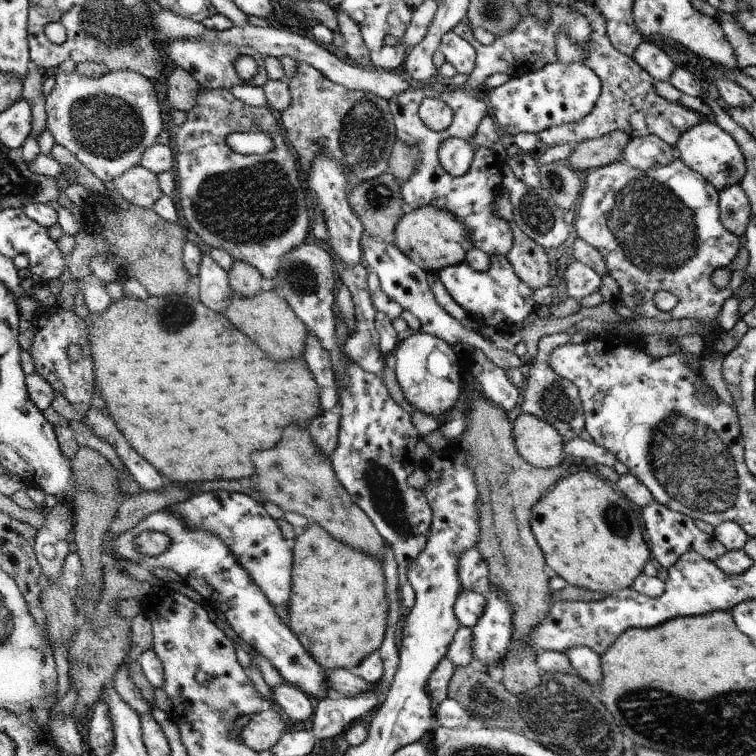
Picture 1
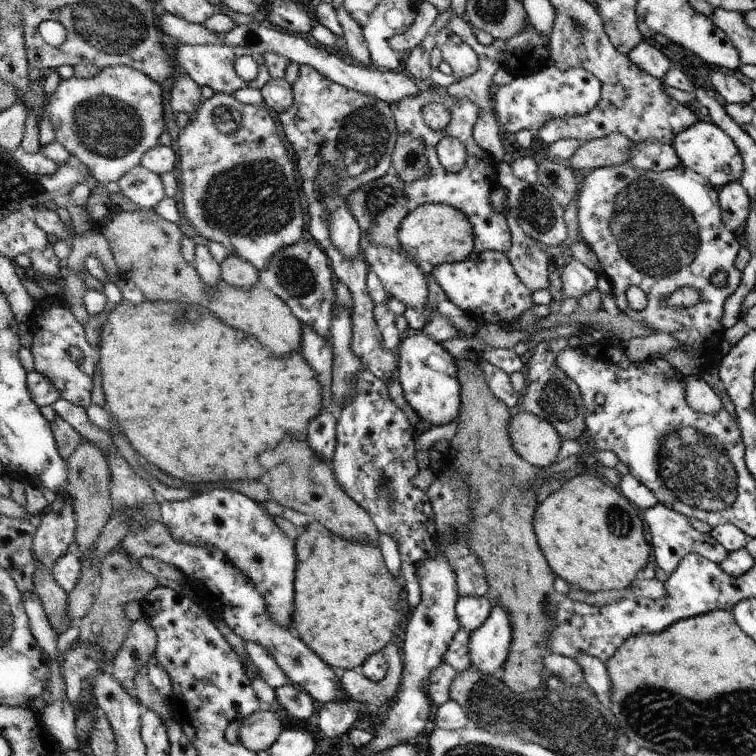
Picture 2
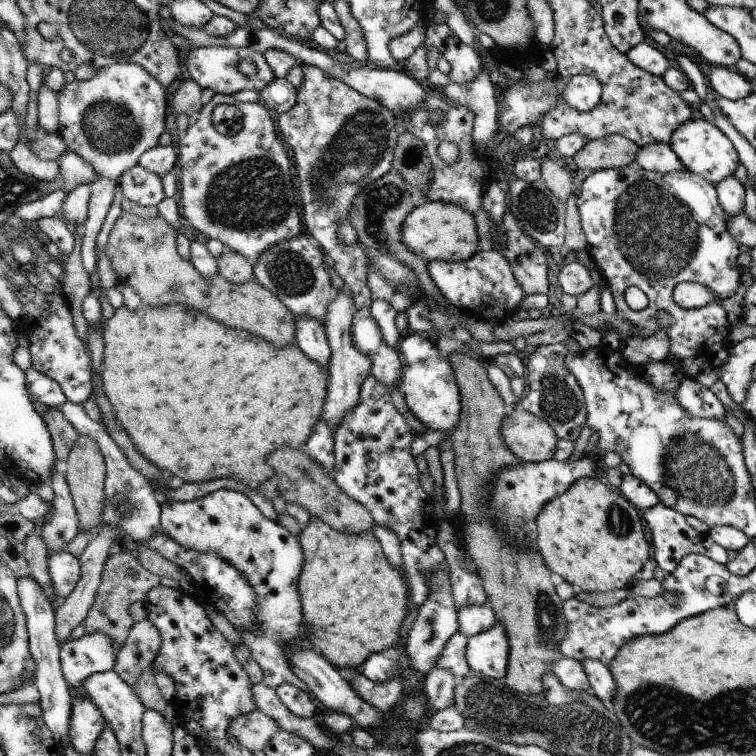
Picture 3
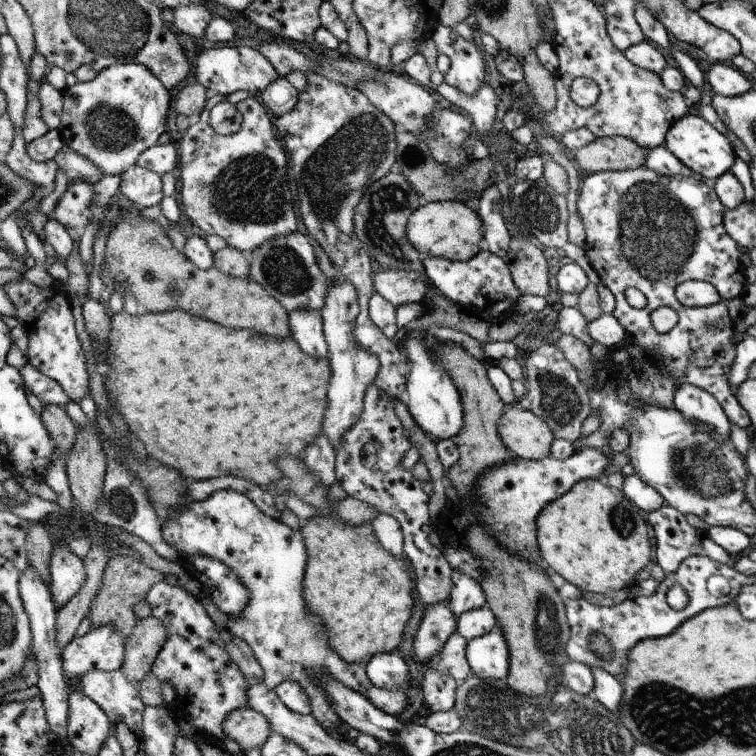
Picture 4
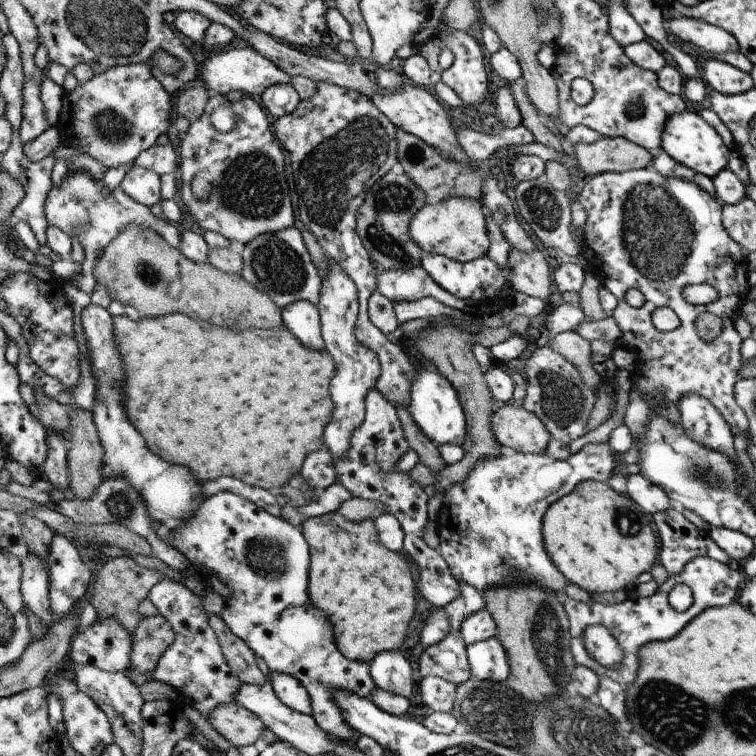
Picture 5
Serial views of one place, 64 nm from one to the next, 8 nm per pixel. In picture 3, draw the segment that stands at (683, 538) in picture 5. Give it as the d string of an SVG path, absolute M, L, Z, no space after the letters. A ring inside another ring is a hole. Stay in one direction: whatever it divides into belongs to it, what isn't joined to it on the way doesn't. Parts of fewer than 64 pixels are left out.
M660 502L655 507L645 511L644 516L646 524L648 524L652 532L652 544L655 552L654 564L660 566L667 575L673 574L682 558L692 553L706 555L723 565L730 561L731 553L722 548L717 542L714 542L708 532L701 533L692 528L688 524L686 516L680 511Z

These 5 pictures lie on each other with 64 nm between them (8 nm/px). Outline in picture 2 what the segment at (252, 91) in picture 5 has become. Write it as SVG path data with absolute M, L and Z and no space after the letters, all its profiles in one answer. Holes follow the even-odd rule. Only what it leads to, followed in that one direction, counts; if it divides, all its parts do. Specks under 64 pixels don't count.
M182 44L176 50L174 50L174 58L179 62L180 66L187 70L186 74L195 79L200 86L208 86L212 88L214 93L226 93L227 95L233 95L237 90L251 87L261 90L266 82L269 82L272 78L270 76L268 67L265 64L265 58L263 55L256 52L250 52L245 47L233 47L230 45L188 45ZM246 53L250 53L258 62L258 76L250 82L242 80L238 74L236 74L234 68L234 60L239 56Z

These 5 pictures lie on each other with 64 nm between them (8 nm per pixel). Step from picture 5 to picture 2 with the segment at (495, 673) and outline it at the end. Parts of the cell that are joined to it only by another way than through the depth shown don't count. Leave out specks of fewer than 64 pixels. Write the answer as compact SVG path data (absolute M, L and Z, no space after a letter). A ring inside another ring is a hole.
M493 604L484 624L472 631L468 650L471 668L492 675L503 668L512 642L511 622L507 610Z

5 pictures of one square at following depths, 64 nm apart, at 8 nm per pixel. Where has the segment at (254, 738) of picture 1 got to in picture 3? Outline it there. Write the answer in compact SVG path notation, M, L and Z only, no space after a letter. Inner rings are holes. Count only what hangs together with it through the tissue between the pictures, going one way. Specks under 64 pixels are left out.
M258 709L248 714L237 715L228 731L238 740L240 747L252 753L254 750L264 750L275 734L280 732L278 723Z

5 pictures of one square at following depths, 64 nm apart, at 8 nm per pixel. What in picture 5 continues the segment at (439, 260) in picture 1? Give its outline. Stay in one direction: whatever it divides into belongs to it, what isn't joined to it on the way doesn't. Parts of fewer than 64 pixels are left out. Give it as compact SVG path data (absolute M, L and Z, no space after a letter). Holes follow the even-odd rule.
M454 197L436 205L428 203L412 218L409 234L423 253L440 254L459 262L477 260L487 256L490 247L485 214L476 199Z

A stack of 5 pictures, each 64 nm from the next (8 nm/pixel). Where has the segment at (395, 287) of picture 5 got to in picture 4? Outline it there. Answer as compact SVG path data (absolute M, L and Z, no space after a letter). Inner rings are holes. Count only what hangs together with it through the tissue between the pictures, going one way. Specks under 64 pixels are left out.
M388 268L373 274L376 293L395 307L424 302L429 290L435 290L425 273Z

